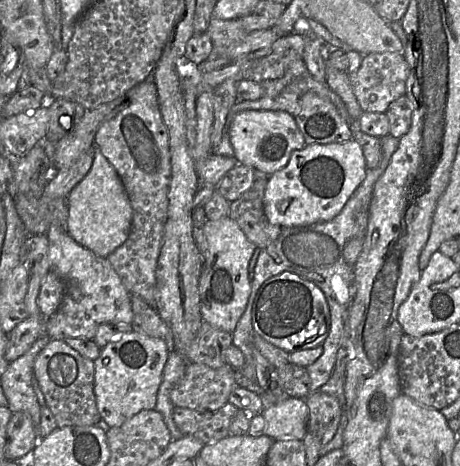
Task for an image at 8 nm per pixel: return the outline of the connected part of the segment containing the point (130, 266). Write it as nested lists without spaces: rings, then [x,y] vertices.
[[[148,77],[130,89],[128,105],[114,117],[101,124],[94,138],[97,146],[118,173],[132,207],[132,224],[126,241],[106,258],[120,277],[129,294],[137,295],[155,308],[157,261],[162,245],[164,226],[168,212],[168,192],[171,180],[169,135],[163,121],[153,77]]]

